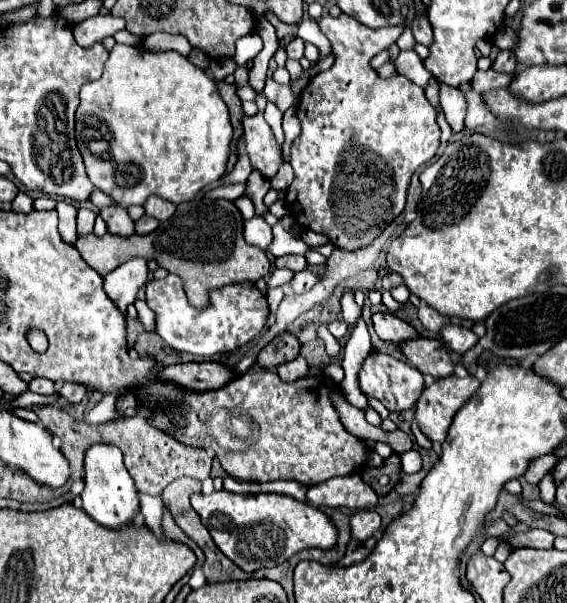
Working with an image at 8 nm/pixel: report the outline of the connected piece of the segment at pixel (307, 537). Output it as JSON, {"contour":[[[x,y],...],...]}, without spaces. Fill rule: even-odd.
{"contour":[[[223,489],[211,495],[193,495],[191,507],[201,517],[219,551],[247,573],[277,567],[303,549],[331,549],[337,541],[337,529],[325,513],[285,495],[237,495]]]}

